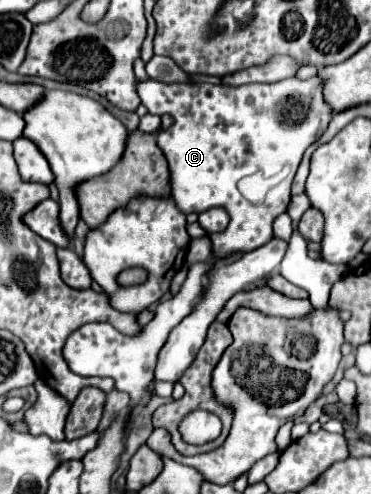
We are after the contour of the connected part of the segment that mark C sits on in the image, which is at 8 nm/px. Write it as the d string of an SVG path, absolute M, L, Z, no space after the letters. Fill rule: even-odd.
M286 78L274 84L246 84L246 86L214 86L214 84L162 84L162 82L138 82L138 94L142 104L148 108L150 114L170 114L174 118L174 124L168 130L162 130L158 134L158 146L164 150L166 160L170 164L170 184L172 184L172 196L176 200L176 206L184 214L200 214L212 206L222 206L230 214L230 224L224 232L212 234L212 248L216 258L224 258L230 252L250 252L266 242L272 240L272 222L278 214L286 212L286 206L290 202L290 184L294 180L296 168L302 160L304 150L318 140L318 136L326 130L332 114L330 106L324 106L322 102L322 86L318 78L310 80L298 80L298 78ZM288 166L288 178L284 178L274 190L270 190L268 200L264 204L256 206L248 202L240 190L238 182L250 174L262 172L266 179L279 175Z

